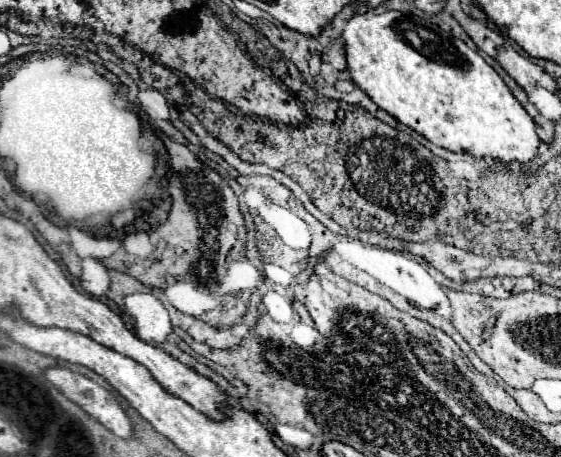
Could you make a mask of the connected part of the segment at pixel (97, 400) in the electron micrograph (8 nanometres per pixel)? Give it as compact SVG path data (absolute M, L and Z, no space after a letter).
M47 368L43 370L43 376L67 400L77 404L83 412L87 412L91 418L101 422L113 434L117 434L119 438L131 438L133 426L111 392L107 392L93 380L81 374L75 374L67 368Z

